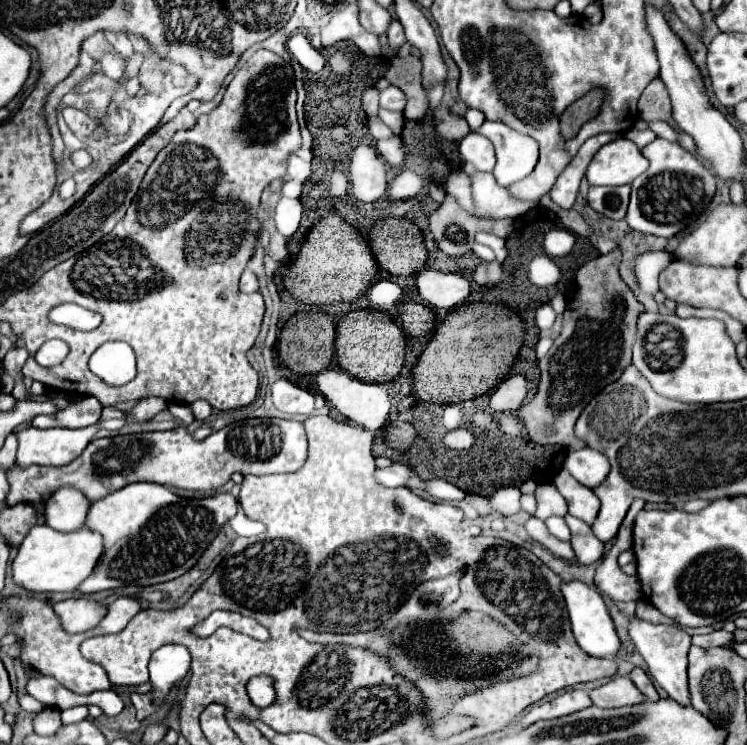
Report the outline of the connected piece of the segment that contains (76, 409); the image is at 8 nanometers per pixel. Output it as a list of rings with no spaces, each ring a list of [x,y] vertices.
[[[73,398],[71,404],[57,414],[35,416],[35,428],[85,428],[97,424],[101,404],[97,398]]]

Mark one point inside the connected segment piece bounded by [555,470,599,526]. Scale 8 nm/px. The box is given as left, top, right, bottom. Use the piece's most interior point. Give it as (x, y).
(583, 504)

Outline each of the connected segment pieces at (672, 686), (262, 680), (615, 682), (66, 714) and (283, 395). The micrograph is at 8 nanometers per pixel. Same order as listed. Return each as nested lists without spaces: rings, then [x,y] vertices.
[[[637,616],[629,618],[629,636],[647,662],[651,676],[659,682],[659,686],[669,694],[669,698],[677,700],[679,704],[689,706],[689,690],[687,690],[687,652],[691,646],[691,636],[683,632],[679,626],[665,626],[665,624],[651,624]]]
[[[257,676],[247,684],[247,692],[253,706],[265,708],[269,702],[273,702],[273,680],[267,676]]]
[[[615,676],[607,684],[591,690],[589,696],[593,704],[599,708],[621,708],[645,700],[645,696],[633,686],[633,682],[627,676]]]
[[[75,706],[75,708],[69,708],[69,710],[63,710],[61,712],[61,720],[63,724],[75,724],[75,722],[81,722],[89,716],[89,710],[87,706]]]
[[[285,378],[271,384],[271,402],[277,410],[293,416],[309,416],[315,410],[315,396]]]

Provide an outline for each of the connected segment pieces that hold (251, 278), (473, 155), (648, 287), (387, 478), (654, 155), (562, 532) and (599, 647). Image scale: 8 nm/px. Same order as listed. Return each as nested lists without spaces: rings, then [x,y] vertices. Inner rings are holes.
[[[245,270],[243,276],[241,276],[241,282],[239,282],[239,290],[245,292],[245,294],[251,294],[251,292],[257,292],[259,290],[259,284],[257,284],[257,278],[253,272]]]
[[[467,134],[461,144],[459,144],[459,152],[471,162],[475,164],[477,170],[481,172],[493,172],[495,166],[495,150],[493,144],[479,134]]]
[[[647,252],[635,262],[637,282],[645,294],[653,296],[659,290],[657,276],[671,260],[673,260],[673,254],[669,254],[669,252]]]
[[[393,462],[389,468],[375,470],[375,480],[381,482],[383,486],[405,486],[411,474],[413,472],[407,466]]]
[[[655,138],[651,144],[641,148],[641,152],[649,160],[649,168],[631,184],[627,224],[643,234],[671,238],[685,230],[687,224],[691,224],[709,206],[715,194],[715,176],[677,142]]]
[[[551,516],[546,520],[546,526],[551,534],[559,540],[565,540],[569,542],[571,539],[571,532],[565,523],[563,517]]]
[[[571,580],[571,582],[563,582],[561,584],[561,592],[567,604],[567,612],[569,612],[569,620],[571,620],[571,628],[575,634],[577,644],[589,654],[589,656],[597,656],[597,658],[611,658],[617,654],[621,642],[617,638],[613,620],[609,616],[609,610],[603,602],[603,596],[599,594],[599,590],[587,586],[581,580]]]

